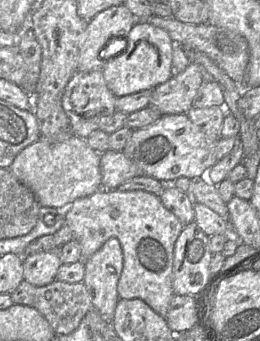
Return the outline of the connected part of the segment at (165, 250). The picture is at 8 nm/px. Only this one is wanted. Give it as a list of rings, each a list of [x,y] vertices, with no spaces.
[[[100,189],[72,202],[64,209],[64,219],[81,246],[82,260],[94,254],[109,238],[116,237],[123,252],[123,269],[117,284],[119,298],[139,298],[166,317],[175,295],[174,246],[185,225],[164,207],[158,196],[144,190]]]

